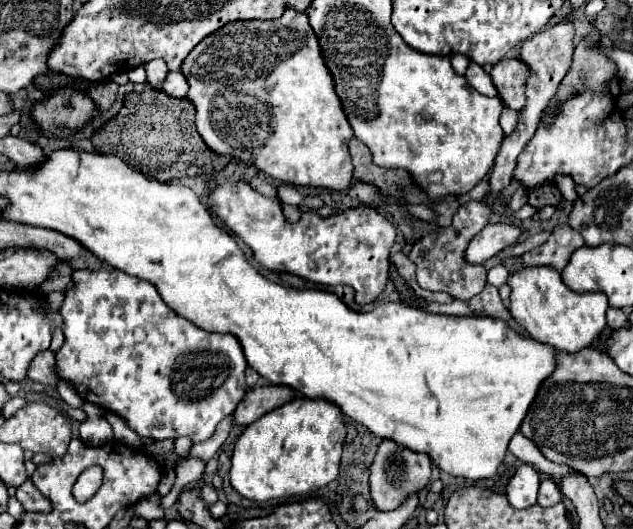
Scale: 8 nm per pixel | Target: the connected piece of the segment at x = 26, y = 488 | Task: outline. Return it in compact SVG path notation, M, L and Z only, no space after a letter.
M26 481L16 489L16 499L24 505L26 511L32 511L32 513L50 513L52 511L50 499L46 499L32 481Z

